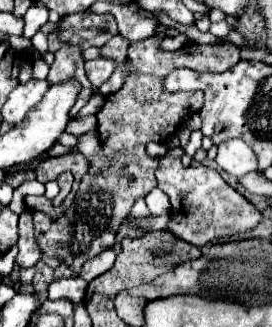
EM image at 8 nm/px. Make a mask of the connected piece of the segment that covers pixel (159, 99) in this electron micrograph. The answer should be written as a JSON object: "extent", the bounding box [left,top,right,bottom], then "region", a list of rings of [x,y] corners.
{"extent":[33,34,241,274],"region":[[[155,34],[147,40],[141,40],[141,42],[133,42],[129,46],[129,52],[127,52],[127,60],[131,60],[133,64],[133,72],[131,76],[127,78],[127,82],[123,84],[123,88],[115,94],[109,94],[103,108],[97,112],[97,132],[99,132],[99,140],[101,140],[101,148],[103,148],[103,156],[95,156],[91,158],[93,162],[93,170],[89,170],[89,174],[85,174],[85,178],[81,180],[81,186],[79,186],[79,192],[75,196],[75,202],[67,208],[67,212],[57,218],[57,220],[49,220],[45,214],[33,214],[33,222],[35,222],[35,238],[37,238],[37,244],[41,248],[43,254],[47,256],[55,256],[59,262],[67,264],[71,270],[75,270],[75,274],[79,274],[81,266],[85,260],[97,256],[101,250],[107,250],[113,246],[115,242],[115,234],[121,226],[121,222],[129,216],[129,210],[133,206],[133,202],[137,198],[145,198],[151,188],[157,186],[157,180],[155,180],[155,170],[159,166],[159,160],[157,158],[151,158],[147,156],[145,152],[145,144],[147,142],[165,142],[167,138],[171,138],[179,124],[199,112],[203,108],[203,102],[205,98],[201,90],[198,91],[183,91],[177,92],[177,94],[165,94],[161,90],[161,82],[165,78],[165,74],[169,74],[173,70],[173,66],[191,66],[195,70],[207,70],[207,72],[223,72],[223,70],[229,70],[233,64],[237,64],[241,60],[241,50],[239,46],[231,44],[231,42],[225,42],[225,44],[215,44],[215,46],[199,46],[199,44],[193,44],[193,42],[187,42],[183,48],[175,50],[175,52],[165,52],[159,48],[159,40],[163,38],[165,34]]]}

